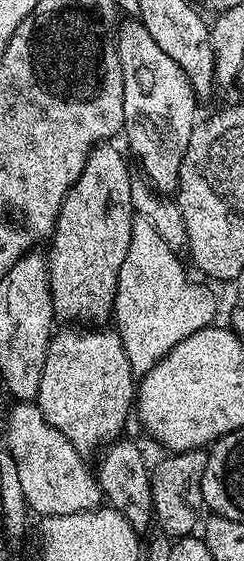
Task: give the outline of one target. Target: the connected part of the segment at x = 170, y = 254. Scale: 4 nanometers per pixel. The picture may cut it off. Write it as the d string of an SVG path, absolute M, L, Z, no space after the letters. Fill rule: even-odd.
M134 214L131 229L131 244L123 267L117 275L117 300L115 318L119 321L119 332L127 359L131 362L132 373L142 378L159 361L174 349L183 339L195 331L208 328L217 313L217 299L205 285L193 281L185 271L180 256L169 248L150 222L143 215Z

